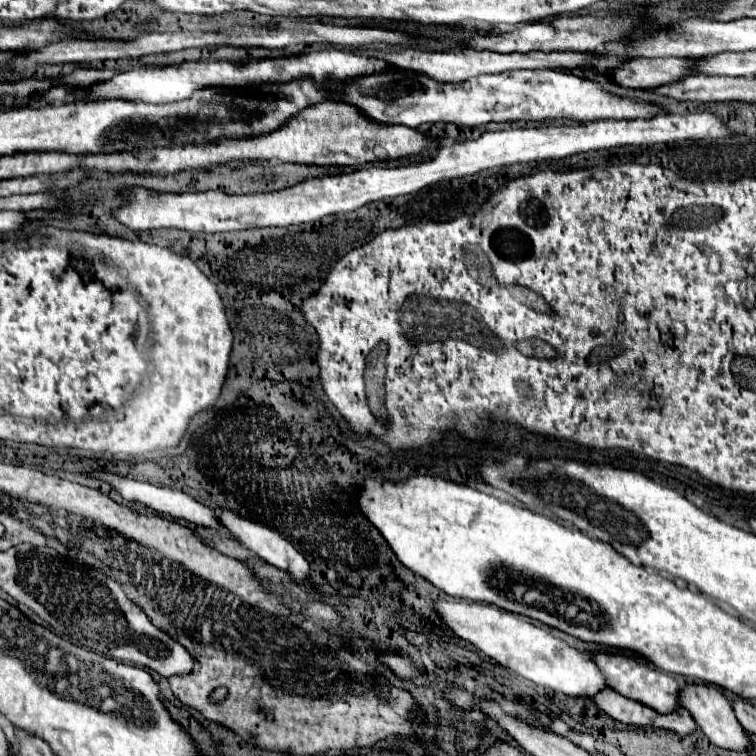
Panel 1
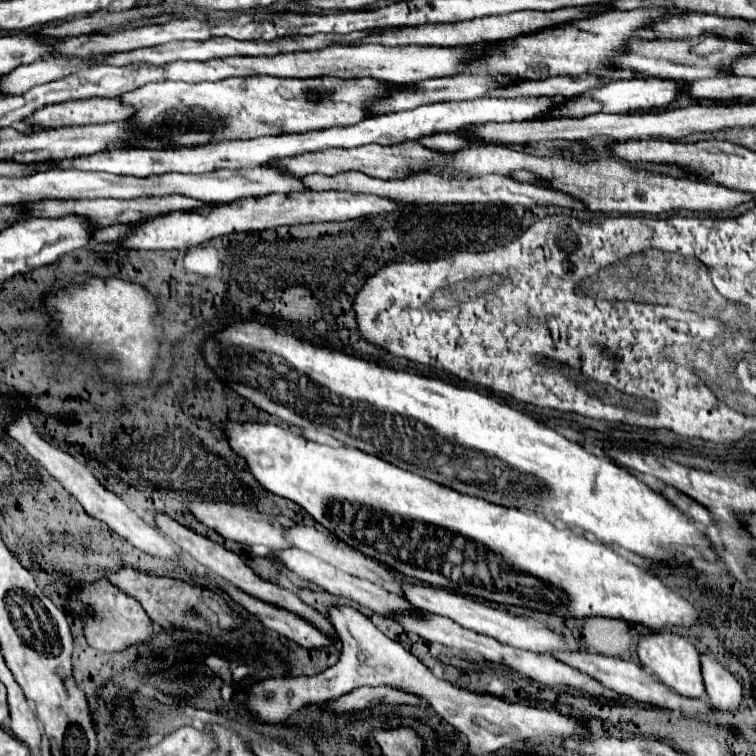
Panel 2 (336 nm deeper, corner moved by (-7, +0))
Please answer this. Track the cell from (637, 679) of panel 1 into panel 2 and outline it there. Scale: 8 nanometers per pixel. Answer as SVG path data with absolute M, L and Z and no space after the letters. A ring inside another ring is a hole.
M401 581L401 591L405 595L405 599L417 607L417 609L423 609L423 611L431 611L435 615L443 615L443 617L449 617L453 619L455 623L463 625L465 629L471 629L475 633L483 633L483 635L489 635L489 637L495 637L497 641L501 643L509 643L513 647L519 647L519 649L527 649L527 651L535 651L535 653L551 653L555 649L559 651L567 651L567 649L573 649L573 643L571 641L565 641L563 637L555 635L553 631L547 631L547 629L537 629L533 625L529 625L527 621L523 621L521 617L511 617L509 613L505 613L505 609L497 609L497 607L491 607L491 605L485 605L481 601L475 601L473 597L469 595L463 595L463 593L453 593L451 589L443 589L443 587L431 587L427 583L409 583L409 581Z

